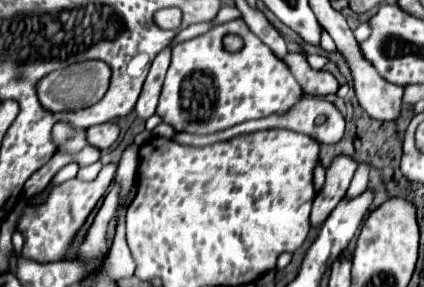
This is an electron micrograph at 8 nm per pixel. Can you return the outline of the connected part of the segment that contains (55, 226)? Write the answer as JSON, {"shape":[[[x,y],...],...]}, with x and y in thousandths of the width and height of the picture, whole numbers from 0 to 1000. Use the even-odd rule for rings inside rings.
{"shape":[[[269,568],[245,575],[236,610],[222,631],[212,631],[212,645],[203,645],[198,631],[184,631],[184,624],[156,631],[156,638],[146,638],[118,666],[118,686],[104,714],[80,721],[80,728],[61,728],[57,749],[47,756],[47,777],[42,777],[42,805],[57,819],[52,889],[66,902],[80,902],[80,909],[94,909],[94,916],[151,902],[170,826],[198,784],[203,756],[226,721],[236,686],[250,679],[269,603],[274,603]]]}

